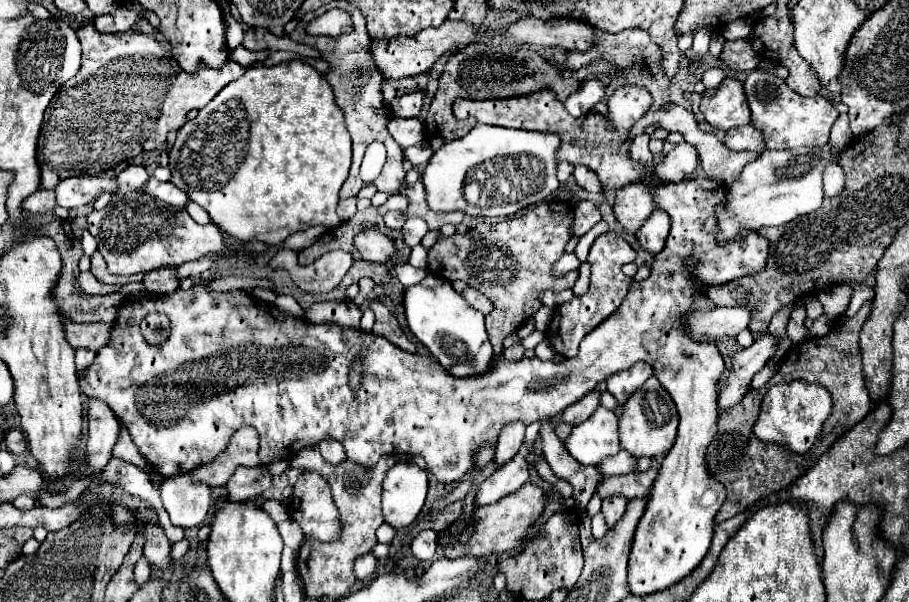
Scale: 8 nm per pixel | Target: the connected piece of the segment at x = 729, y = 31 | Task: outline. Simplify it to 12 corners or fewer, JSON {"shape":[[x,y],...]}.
{"shape":[[740,18],[730,22],[722,36],[726,40],[748,38],[752,26]]}

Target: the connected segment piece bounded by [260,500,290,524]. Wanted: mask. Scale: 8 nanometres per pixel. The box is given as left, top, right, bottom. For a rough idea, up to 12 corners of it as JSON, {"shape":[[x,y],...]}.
{"shape":[[266,500],[260,506],[276,524],[286,520],[288,508],[282,502]]}

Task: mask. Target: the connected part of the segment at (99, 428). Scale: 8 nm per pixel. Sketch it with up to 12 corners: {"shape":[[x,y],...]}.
{"shape":[[106,402],[88,404],[88,466],[102,470],[120,438]]}

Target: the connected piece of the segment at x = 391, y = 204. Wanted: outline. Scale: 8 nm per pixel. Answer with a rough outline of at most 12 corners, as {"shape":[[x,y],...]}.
{"shape":[[393,195],[378,207],[384,216],[388,211],[404,211],[408,199]]}

